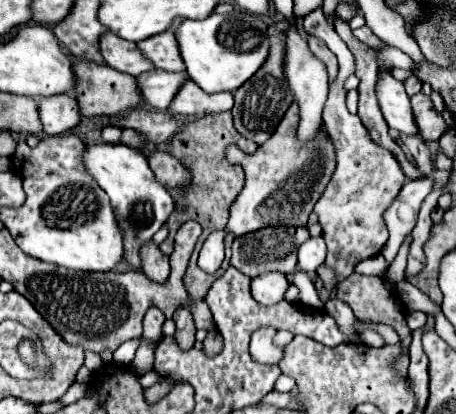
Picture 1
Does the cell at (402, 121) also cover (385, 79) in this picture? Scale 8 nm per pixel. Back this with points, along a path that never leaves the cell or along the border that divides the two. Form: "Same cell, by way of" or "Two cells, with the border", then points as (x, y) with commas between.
Same cell, by way of (396, 101)

